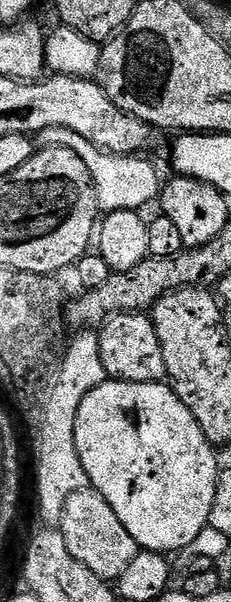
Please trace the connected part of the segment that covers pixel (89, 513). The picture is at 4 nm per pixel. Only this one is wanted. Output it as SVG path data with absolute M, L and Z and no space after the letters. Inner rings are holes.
M91 487L82 490L82 494L74 494L74 498L70 498L70 502L64 507L62 531L78 559L109 582L115 581L124 573L130 562L134 562L138 551L130 530L122 526L110 502L106 502L106 498L102 498L102 494Z

